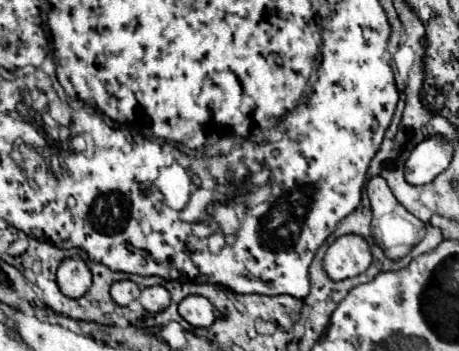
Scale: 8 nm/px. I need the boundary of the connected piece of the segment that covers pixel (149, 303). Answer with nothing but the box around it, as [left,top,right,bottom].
[138,286,170,314]

